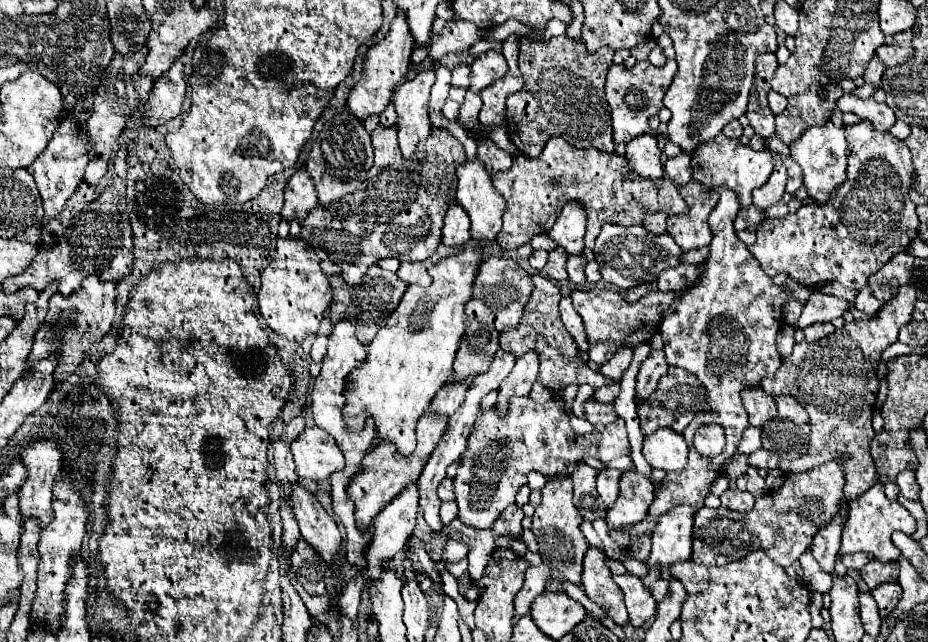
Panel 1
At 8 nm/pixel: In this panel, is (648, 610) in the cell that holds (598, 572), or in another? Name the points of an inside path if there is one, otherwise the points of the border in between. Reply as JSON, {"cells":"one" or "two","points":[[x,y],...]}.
{"cells":"two","points":[[612,575],[613,580],[617,583],[617,586],[619,586],[619,588],[621,588],[621,590],[623,591],[624,603],[628,612],[629,623]]}

